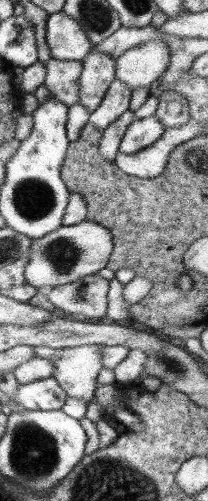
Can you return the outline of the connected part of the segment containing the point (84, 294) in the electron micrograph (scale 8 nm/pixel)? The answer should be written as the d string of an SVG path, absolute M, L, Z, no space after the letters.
M97 274L45 291L48 300L66 315L100 320L107 316L109 280Z

